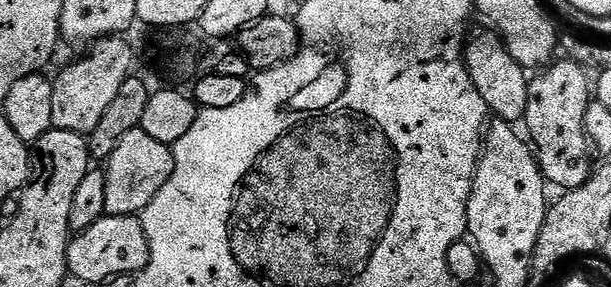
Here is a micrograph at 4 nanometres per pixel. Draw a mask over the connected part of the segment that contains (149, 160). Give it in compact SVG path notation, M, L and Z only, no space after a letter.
M134 130L126 134L113 148L113 156L105 159L105 215L139 216L143 209L165 188L165 180L171 175L167 171L167 157L173 153L172 147L161 144L161 140L153 140L149 132Z

